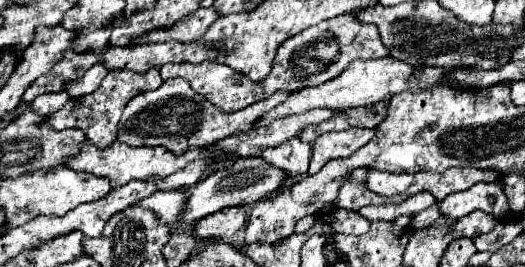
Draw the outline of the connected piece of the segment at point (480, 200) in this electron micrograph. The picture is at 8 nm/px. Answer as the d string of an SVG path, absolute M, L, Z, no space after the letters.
M476 183L466 191L450 193L446 199L438 201L442 217L462 217L464 213L482 209L496 219L504 219L508 215L506 195L500 191L496 183Z

